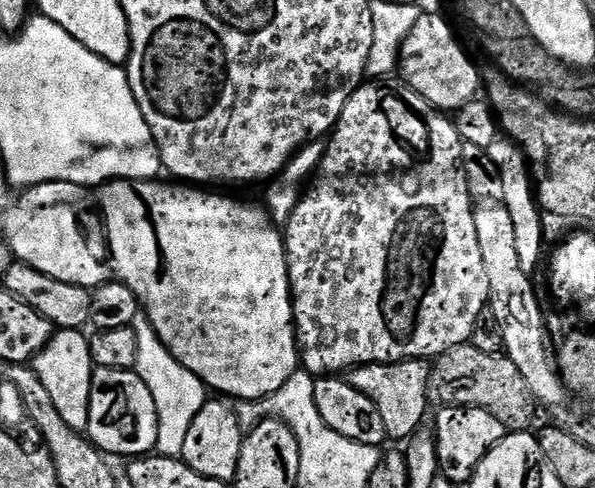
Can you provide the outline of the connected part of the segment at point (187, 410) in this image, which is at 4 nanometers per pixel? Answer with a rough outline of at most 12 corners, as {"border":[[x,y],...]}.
{"border":[[139,312],[134,370],[156,404],[157,453],[181,458],[208,388]]}

